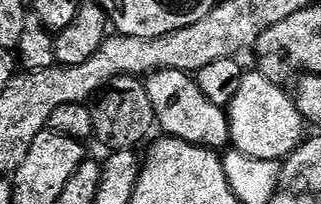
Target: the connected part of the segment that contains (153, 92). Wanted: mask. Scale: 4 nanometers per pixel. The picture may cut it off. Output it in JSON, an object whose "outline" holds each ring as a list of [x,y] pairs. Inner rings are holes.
{"outline":[[[179,70],[151,72],[144,85],[147,98],[151,98],[151,106],[155,110],[156,127],[164,135],[174,136],[183,142],[191,142],[200,148],[214,150],[224,149],[229,144],[228,111],[215,106],[215,102],[211,102],[211,98],[203,94],[190,73]]]}

